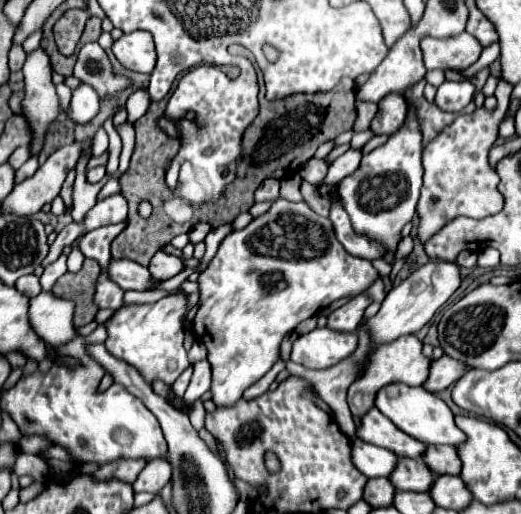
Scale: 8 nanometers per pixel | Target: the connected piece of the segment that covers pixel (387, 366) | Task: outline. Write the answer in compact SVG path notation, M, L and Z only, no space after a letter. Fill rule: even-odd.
M413 334L411 336L401 336L397 338L393 344L383 344L381 348L377 348L371 358L369 358L369 364L365 368L365 376L361 376L357 382L353 382L349 386L349 392L347 392L347 404L349 404L349 410L355 418L361 418L365 416L365 412L369 412L369 408L373 408L373 400L375 400L375 394L387 386L387 384L393 384L393 382L403 382L407 386L423 386L425 380L429 378L429 368L431 368L431 360L423 354L423 344L421 340L417 340Z

